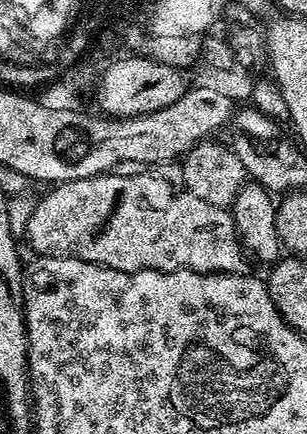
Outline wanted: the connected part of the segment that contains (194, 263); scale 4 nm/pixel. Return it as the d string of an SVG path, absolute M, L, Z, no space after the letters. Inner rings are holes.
M108 172L99 174L95 178L85 180L73 180L61 182L50 187L51 190L43 199L36 201L32 208L32 214L28 218L25 235L27 242L36 251L36 255L45 258L76 258L86 262L95 262L98 266L108 266L121 272L137 272L138 270L192 270L198 274L242 274L243 258L245 259L245 247L239 238L239 229L235 226L235 215L230 209L214 206L198 199L184 188L174 190L163 178L158 178L155 172L143 172L147 174L119 174L123 172Z

